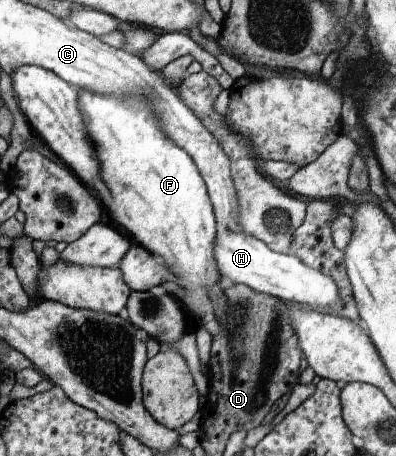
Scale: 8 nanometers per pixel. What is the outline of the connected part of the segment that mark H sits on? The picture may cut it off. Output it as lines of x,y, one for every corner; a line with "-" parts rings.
230,228
218,230
213,243
213,256
219,281
228,279
234,284
246,284
257,292
264,292
283,300
322,306
328,308
329,313
336,315
339,315
344,306
338,286
330,276
308,267
296,256
272,251
263,241
244,231
237,232

